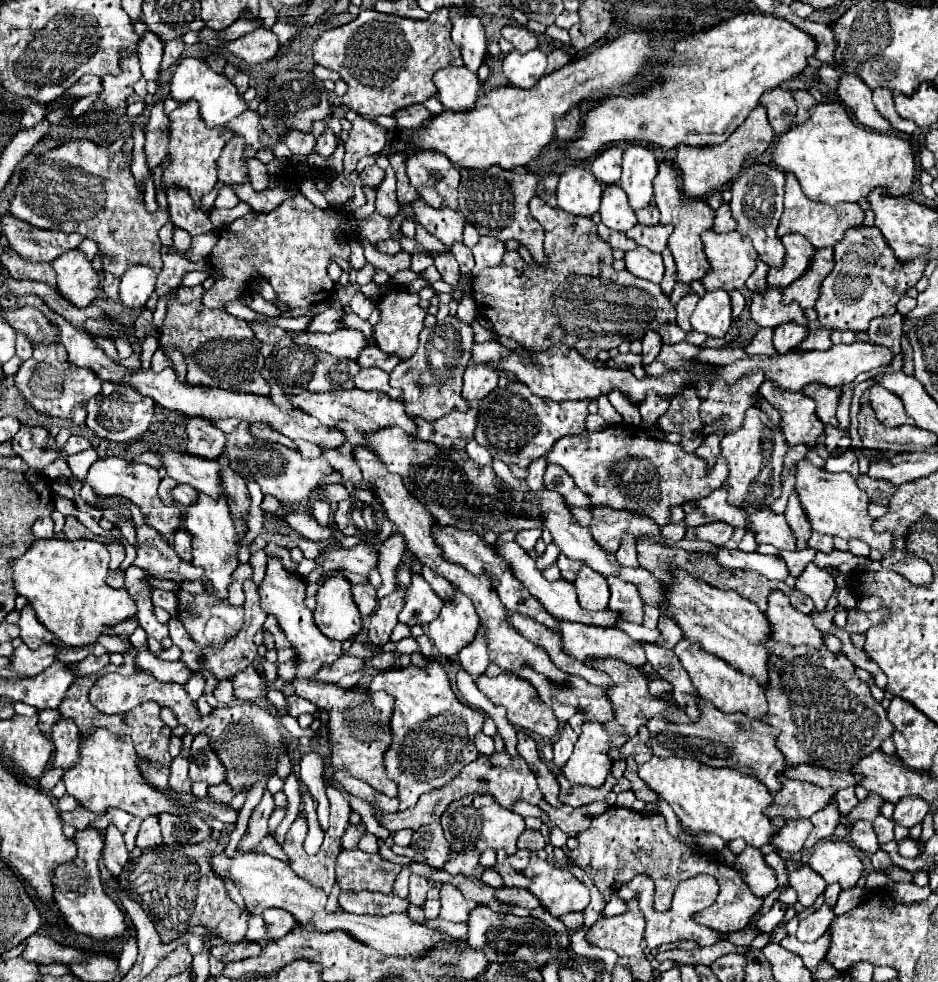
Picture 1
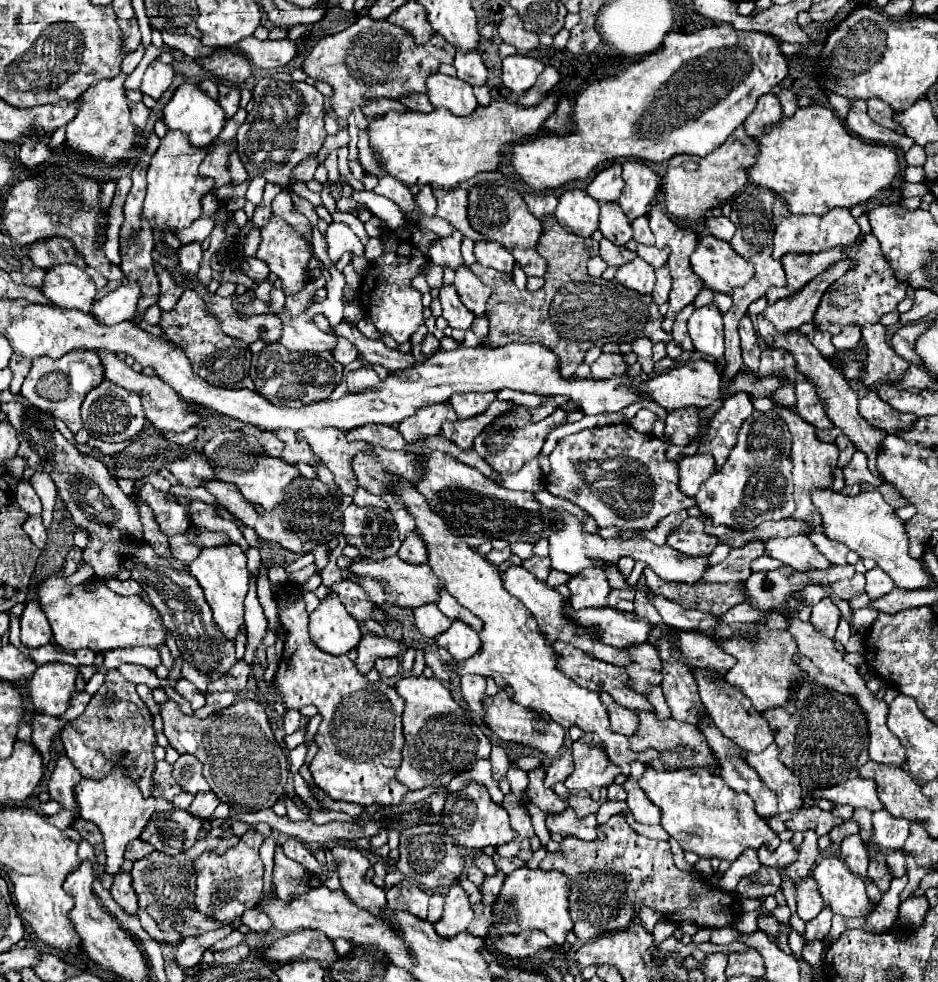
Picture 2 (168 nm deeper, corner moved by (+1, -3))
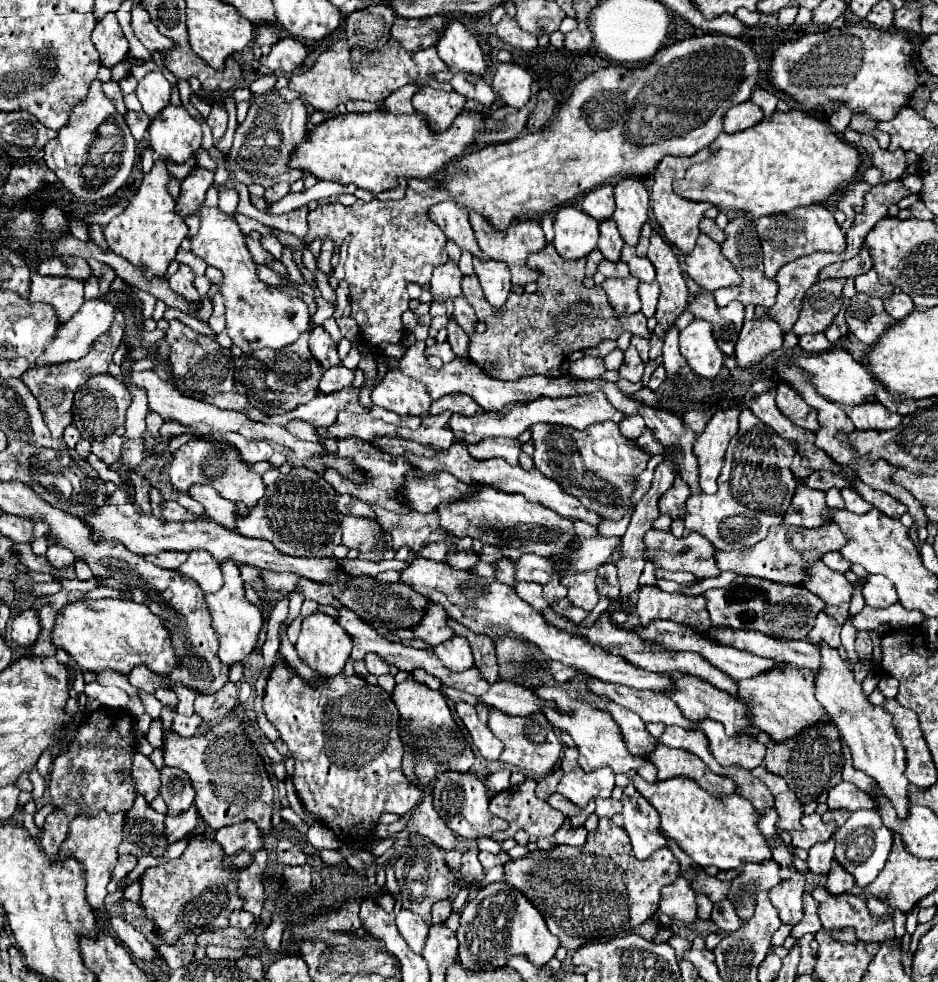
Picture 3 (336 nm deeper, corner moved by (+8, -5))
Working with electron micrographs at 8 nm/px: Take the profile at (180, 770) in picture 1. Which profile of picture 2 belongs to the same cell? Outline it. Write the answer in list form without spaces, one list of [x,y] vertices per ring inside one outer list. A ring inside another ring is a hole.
[[[165,760],[157,762],[153,780],[155,780],[155,790],[153,790],[155,798],[173,800],[177,794],[181,794],[179,784],[175,782],[175,778],[171,778],[171,764],[169,762],[165,762]]]

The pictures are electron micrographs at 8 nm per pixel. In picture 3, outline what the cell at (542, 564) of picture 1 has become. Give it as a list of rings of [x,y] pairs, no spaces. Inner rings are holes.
[[[506,558],[494,562],[494,576],[496,576],[496,580],[506,582],[508,586],[514,586],[514,570],[512,568],[514,568],[514,562],[506,560]]]

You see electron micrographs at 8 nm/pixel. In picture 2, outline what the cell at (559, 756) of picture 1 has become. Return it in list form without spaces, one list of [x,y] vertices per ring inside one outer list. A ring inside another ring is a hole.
[[[567,748],[557,758],[553,758],[553,762],[549,764],[545,784],[549,788],[553,788],[553,784],[557,784],[557,782],[565,782],[565,778],[571,772],[573,772],[573,758],[571,758],[571,748]]]

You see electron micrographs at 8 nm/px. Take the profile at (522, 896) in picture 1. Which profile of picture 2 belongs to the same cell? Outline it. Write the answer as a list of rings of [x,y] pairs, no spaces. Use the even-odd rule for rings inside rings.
[[[497,872],[495,876],[487,876],[483,886],[481,886],[481,894],[483,894],[483,904],[489,904],[493,906],[493,900],[499,898],[499,890],[503,886],[503,878],[505,874],[503,872]]]

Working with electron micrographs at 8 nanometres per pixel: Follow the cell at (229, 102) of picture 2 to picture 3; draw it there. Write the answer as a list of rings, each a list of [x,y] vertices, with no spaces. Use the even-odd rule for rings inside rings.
[[[214,104],[210,116],[206,118],[206,124],[212,128],[212,138],[214,144],[218,144],[218,140],[224,136],[226,132],[226,124],[228,124],[228,112],[222,104]]]

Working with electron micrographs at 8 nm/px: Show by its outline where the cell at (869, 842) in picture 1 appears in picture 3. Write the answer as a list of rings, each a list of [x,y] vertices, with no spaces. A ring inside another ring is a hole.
[[[832,862],[824,886],[826,886],[826,890],[828,890],[830,894],[840,896],[840,894],[848,894],[848,892],[852,892],[852,888],[854,888],[856,884],[854,884],[854,878],[852,878],[840,864]]]

